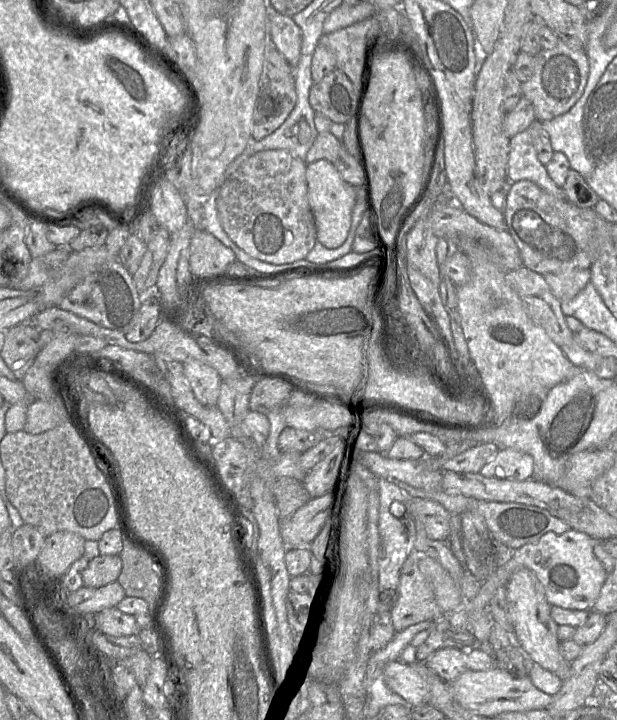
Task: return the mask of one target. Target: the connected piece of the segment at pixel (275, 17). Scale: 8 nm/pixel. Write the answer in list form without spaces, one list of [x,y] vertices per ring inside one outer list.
[[[270,8],[270,14],[268,17],[269,25],[269,43],[274,46],[279,53],[285,58],[290,67],[296,67],[301,56],[301,31],[296,25],[293,19],[289,16],[285,16],[274,12]]]

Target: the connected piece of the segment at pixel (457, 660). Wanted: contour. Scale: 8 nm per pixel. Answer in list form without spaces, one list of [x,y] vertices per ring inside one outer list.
[[[454,647],[437,650],[426,662],[427,666],[447,683],[451,683],[467,670],[465,652]]]

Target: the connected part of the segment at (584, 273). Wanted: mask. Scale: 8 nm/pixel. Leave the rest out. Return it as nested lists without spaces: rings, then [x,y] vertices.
[[[580,269],[560,274],[542,275],[553,295],[561,302],[577,296],[590,282],[590,270]]]

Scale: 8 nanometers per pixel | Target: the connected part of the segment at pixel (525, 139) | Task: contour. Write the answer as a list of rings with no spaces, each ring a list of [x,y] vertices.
[[[527,130],[510,139],[507,175],[510,182],[529,180],[545,192],[559,199],[566,199],[562,188],[555,185],[546,167],[538,160],[531,135]]]

